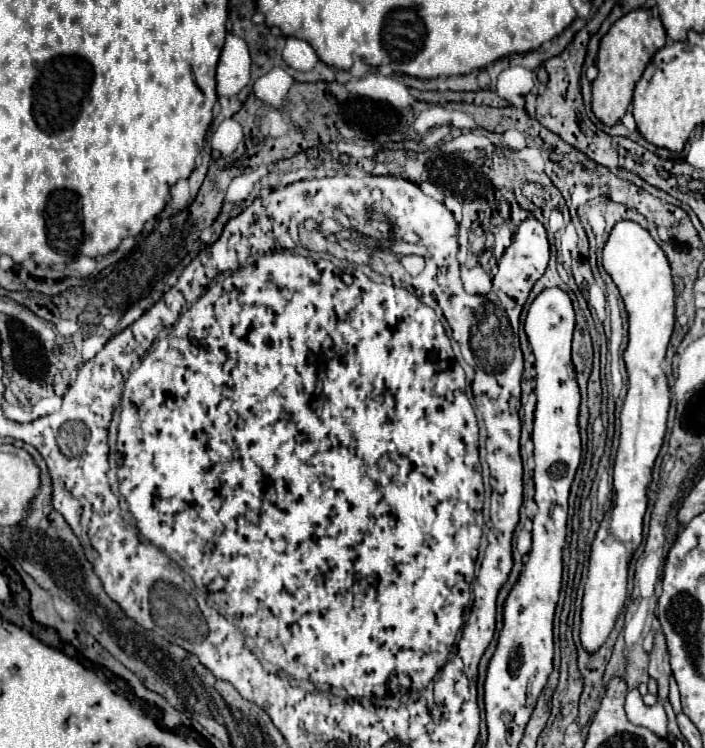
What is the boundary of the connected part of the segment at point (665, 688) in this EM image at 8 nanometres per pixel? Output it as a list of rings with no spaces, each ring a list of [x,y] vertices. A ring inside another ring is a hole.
[[[659,631],[655,639],[655,647],[651,651],[651,663],[649,663],[649,677],[653,677],[659,685],[659,699],[665,699],[669,693],[669,677],[671,677],[671,665],[669,665],[669,651],[665,635]]]

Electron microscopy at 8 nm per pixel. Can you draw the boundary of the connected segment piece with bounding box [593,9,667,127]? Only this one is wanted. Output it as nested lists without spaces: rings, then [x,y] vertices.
[[[637,9],[627,13],[625,17],[615,21],[609,33],[601,39],[599,57],[597,57],[599,75],[593,81],[593,113],[607,127],[613,127],[615,123],[619,123],[619,119],[627,113],[637,81],[641,79],[653,55],[661,47],[665,47],[665,41],[667,41],[667,35],[665,35],[663,23],[649,9]]]

